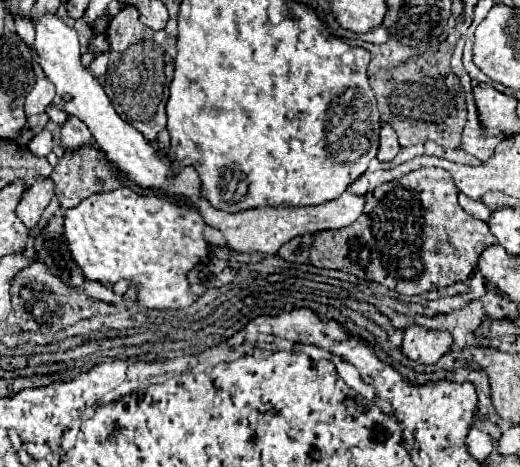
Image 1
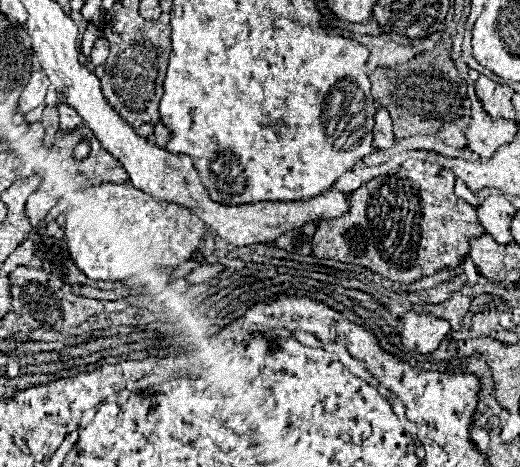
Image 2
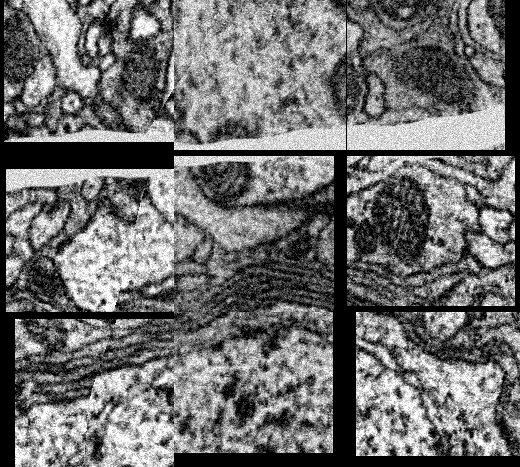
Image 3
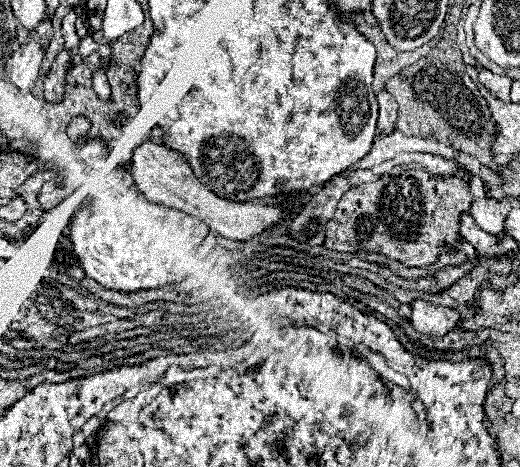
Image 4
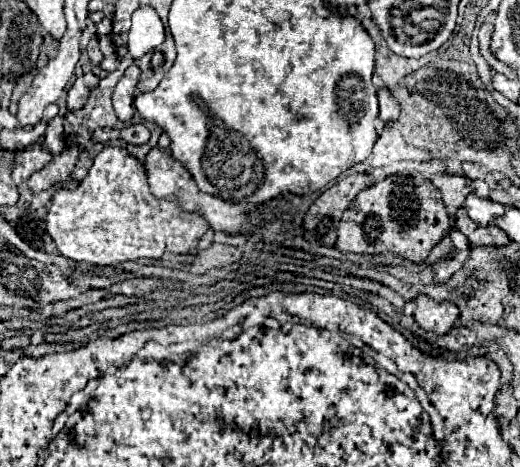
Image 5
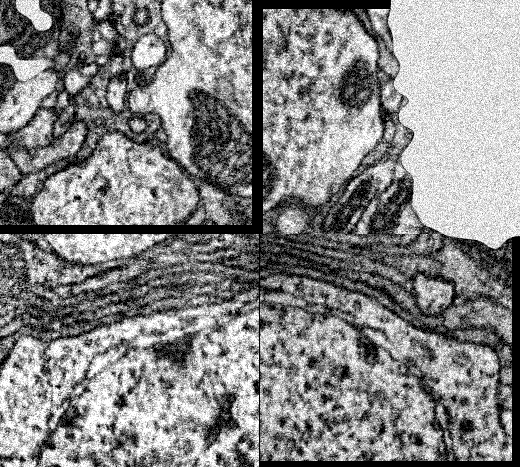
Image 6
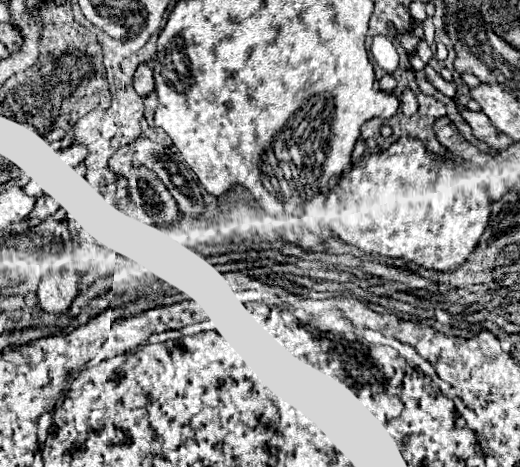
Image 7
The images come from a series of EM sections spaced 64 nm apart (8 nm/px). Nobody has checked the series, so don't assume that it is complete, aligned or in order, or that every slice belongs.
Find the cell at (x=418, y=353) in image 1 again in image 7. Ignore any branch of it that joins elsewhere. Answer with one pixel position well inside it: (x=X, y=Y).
(x=54, y=295)

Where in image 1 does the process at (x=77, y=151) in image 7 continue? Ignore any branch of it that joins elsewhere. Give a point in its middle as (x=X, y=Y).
(x=516, y=231)

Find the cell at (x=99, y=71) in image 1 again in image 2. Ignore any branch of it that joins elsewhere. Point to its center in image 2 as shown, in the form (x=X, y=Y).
(x=100, y=53)

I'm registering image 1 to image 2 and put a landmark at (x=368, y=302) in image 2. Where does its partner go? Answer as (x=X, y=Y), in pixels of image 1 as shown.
(x=373, y=307)

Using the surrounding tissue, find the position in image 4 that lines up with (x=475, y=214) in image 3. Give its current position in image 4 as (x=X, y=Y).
(x=474, y=208)

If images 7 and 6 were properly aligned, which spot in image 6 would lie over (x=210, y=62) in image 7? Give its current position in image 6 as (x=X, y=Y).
(x=326, y=70)

